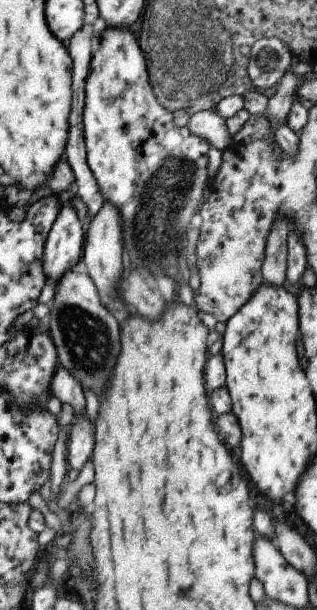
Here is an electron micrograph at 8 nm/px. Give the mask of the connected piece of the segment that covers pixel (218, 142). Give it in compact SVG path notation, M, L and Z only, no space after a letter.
M213 109L195 113L189 120L188 129L191 134L205 138L217 150L224 151L233 142L225 118L213 112Z

